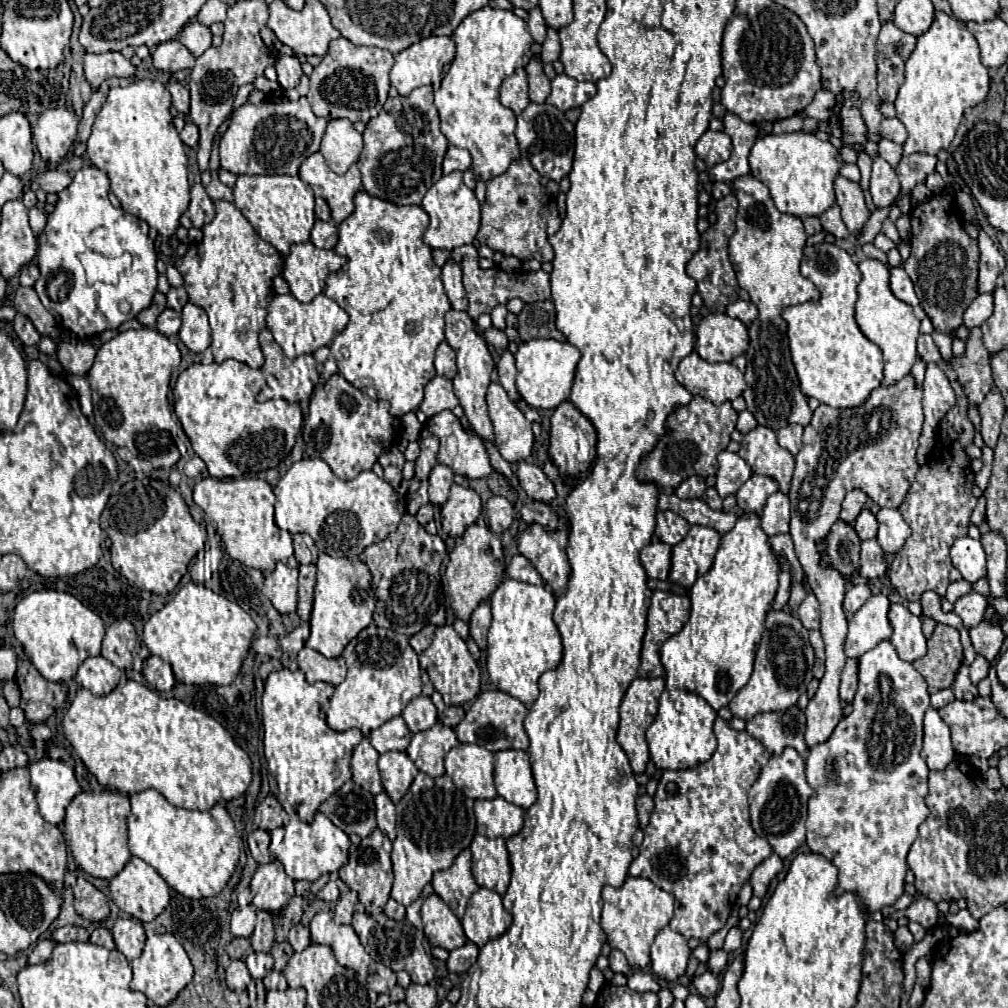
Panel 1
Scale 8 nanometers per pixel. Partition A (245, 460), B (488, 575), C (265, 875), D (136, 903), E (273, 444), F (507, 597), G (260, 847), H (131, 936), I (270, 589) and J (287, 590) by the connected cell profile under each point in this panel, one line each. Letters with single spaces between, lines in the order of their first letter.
A E
B
C
D
F
G
H
I J

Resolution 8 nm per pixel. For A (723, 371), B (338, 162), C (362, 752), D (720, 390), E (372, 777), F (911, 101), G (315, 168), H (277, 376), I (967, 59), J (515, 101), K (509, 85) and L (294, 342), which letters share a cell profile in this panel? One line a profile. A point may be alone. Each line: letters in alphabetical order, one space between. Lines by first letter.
A D
B
C E
F I
G
H
J K
L

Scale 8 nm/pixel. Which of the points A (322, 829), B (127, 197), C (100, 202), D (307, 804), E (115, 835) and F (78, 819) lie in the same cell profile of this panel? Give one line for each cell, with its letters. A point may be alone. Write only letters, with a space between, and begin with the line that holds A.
A
B
C
D
E F

